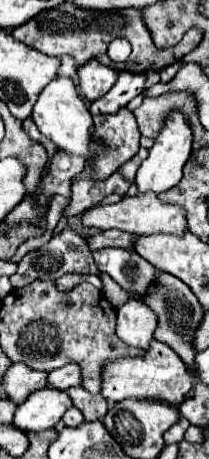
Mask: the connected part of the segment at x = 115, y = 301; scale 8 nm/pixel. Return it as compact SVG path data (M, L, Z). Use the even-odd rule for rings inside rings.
M100 274L100 278L102 280L106 280L103 289L104 298L106 298L106 300L108 300L108 302L110 302L115 309L123 306L128 301L129 294L107 274Z

